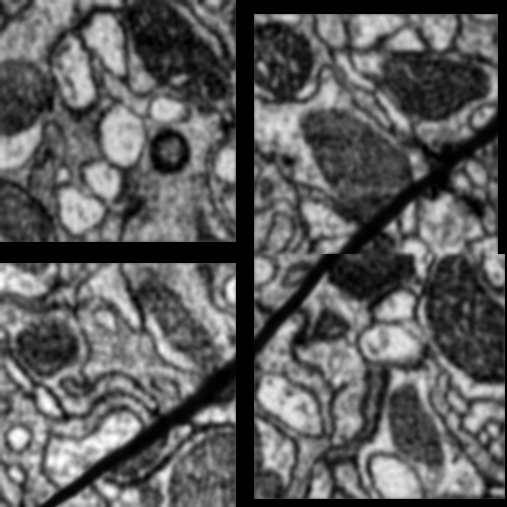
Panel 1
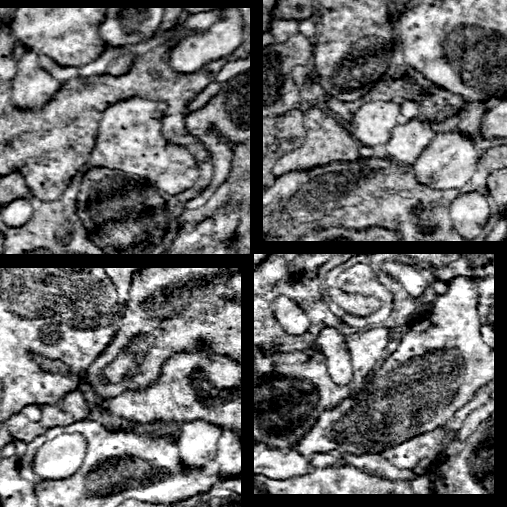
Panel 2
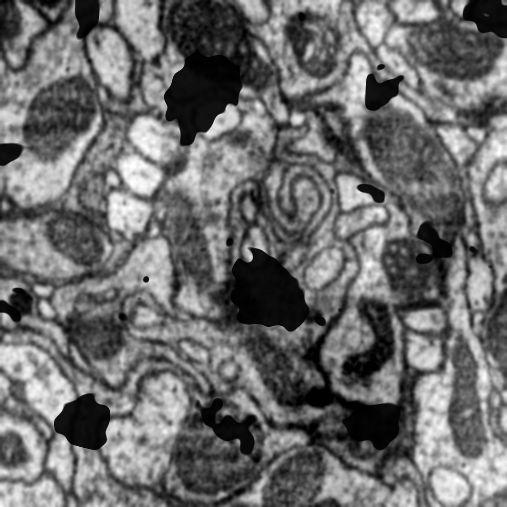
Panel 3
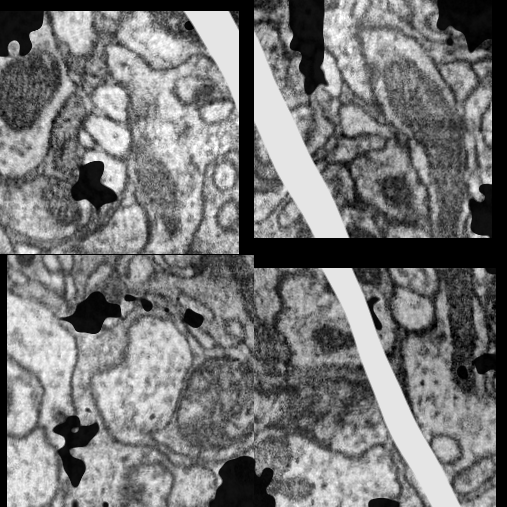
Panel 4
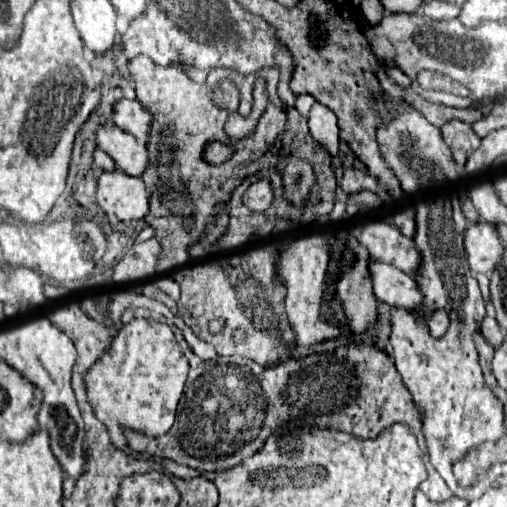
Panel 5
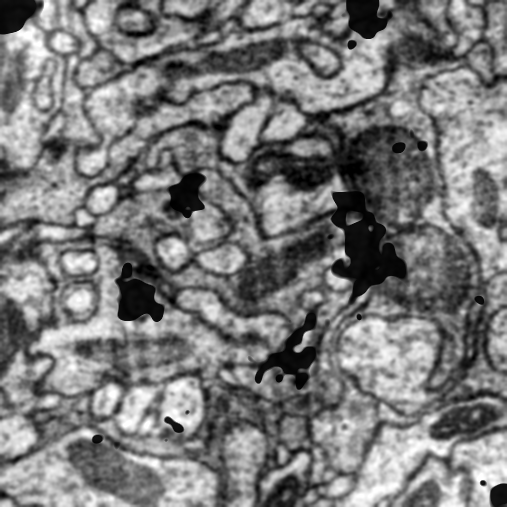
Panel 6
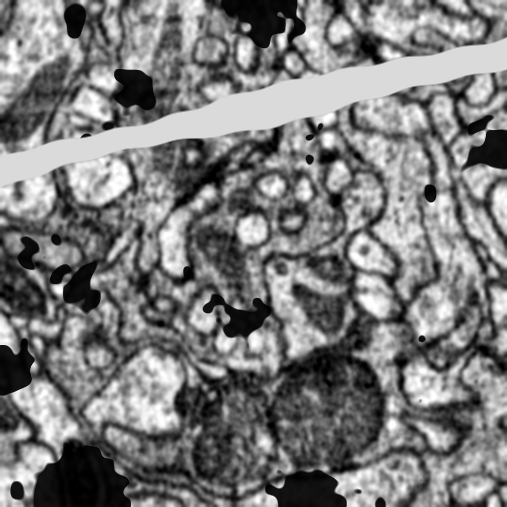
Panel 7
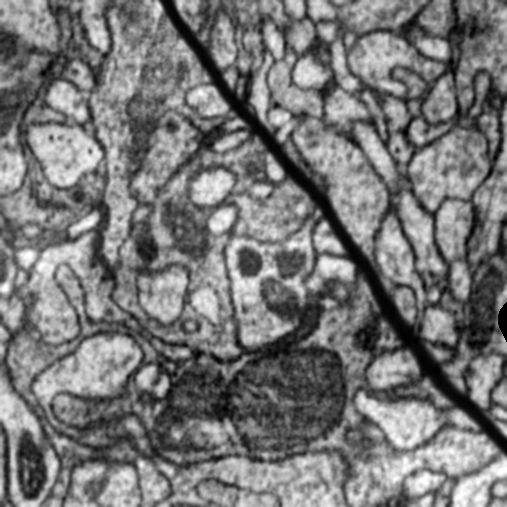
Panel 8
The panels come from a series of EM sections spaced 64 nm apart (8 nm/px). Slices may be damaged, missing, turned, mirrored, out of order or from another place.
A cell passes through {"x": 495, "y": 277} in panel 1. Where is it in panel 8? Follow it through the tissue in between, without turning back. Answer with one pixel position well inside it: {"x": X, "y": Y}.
{"x": 455, "y": 221}

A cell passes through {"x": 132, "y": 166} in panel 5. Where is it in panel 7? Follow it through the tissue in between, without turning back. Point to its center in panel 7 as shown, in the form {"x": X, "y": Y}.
{"x": 98, "y": 108}

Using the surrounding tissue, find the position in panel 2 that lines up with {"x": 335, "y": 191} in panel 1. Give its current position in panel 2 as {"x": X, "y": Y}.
{"x": 396, "y": 363}

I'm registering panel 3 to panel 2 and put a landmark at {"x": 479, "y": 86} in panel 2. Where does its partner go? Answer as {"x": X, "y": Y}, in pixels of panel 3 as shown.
{"x": 89, "y": 117}

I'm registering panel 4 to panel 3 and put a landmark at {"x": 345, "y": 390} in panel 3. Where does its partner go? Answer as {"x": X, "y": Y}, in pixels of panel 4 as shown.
{"x": 325, "y": 365}

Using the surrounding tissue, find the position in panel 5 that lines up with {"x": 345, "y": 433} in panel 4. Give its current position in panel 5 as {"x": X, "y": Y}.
{"x": 369, "y": 416}

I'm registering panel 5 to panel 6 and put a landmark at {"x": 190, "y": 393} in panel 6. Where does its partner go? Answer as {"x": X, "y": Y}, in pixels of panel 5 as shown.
{"x": 125, "y": 200}

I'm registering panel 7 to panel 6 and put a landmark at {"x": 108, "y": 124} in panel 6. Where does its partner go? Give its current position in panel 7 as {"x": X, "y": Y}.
{"x": 396, "y": 130}

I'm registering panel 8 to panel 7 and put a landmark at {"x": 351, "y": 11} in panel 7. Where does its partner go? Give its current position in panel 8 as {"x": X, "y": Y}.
{"x": 322, "y": 49}

